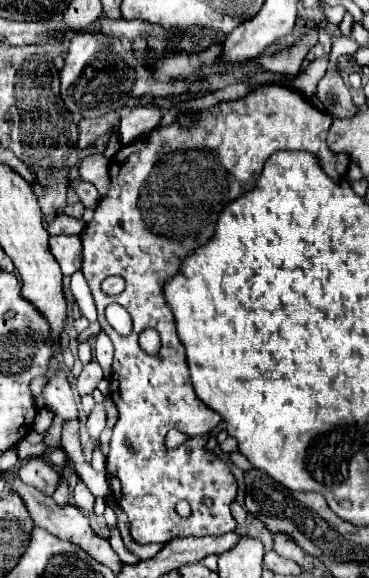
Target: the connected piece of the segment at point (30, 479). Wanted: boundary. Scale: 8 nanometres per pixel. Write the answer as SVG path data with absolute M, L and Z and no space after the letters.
M29 460L25 464L21 464L19 468L19 478L29 484L39 488L45 494L53 494L57 488L57 480L59 480L59 472L45 460Z

